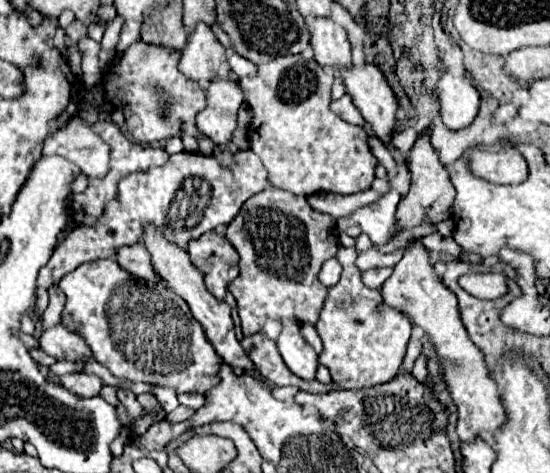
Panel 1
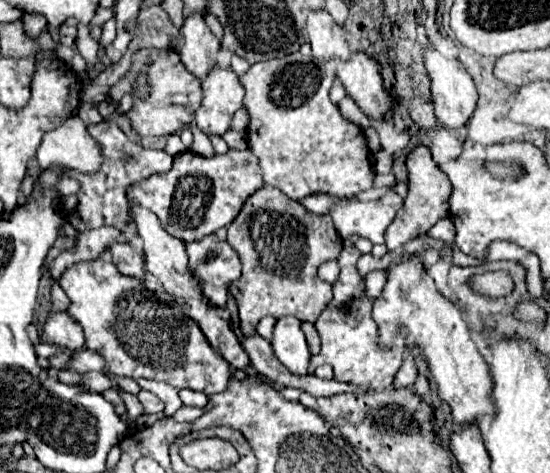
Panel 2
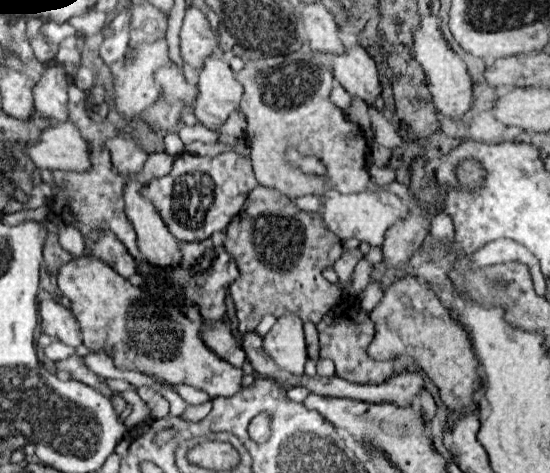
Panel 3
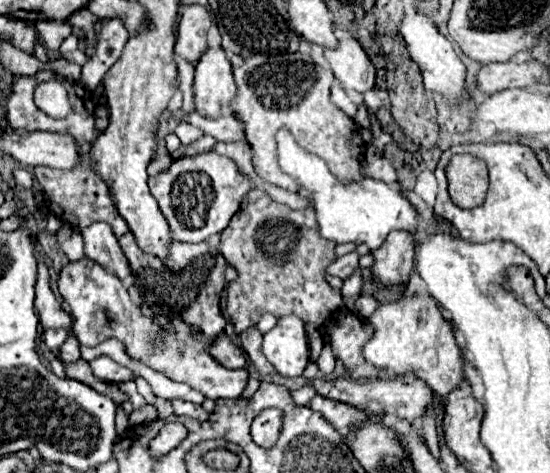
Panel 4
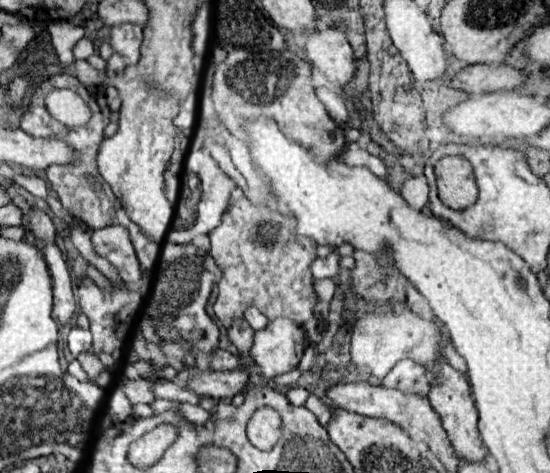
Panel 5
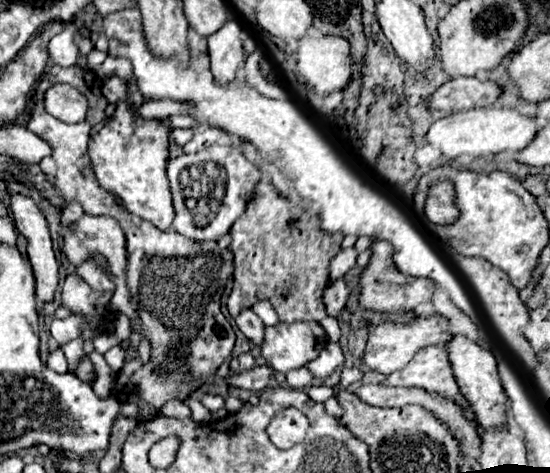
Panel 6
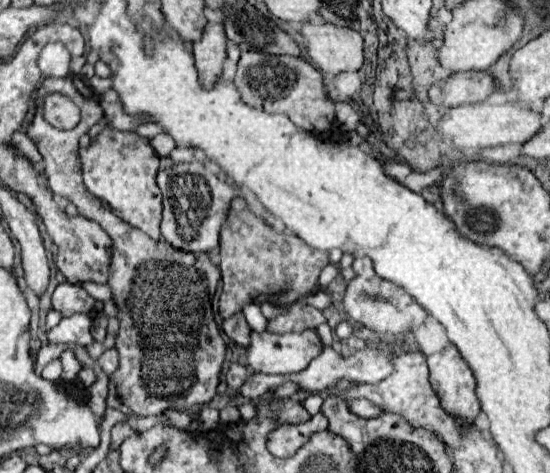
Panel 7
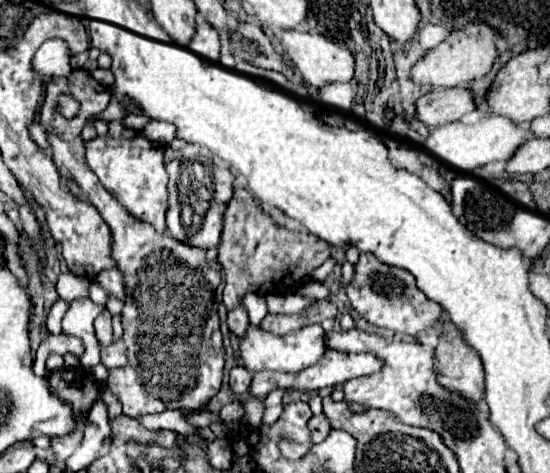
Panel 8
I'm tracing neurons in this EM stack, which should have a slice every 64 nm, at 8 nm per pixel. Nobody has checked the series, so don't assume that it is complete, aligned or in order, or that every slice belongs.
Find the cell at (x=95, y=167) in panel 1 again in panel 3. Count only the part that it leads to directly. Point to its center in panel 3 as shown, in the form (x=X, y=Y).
(x=62, y=148)

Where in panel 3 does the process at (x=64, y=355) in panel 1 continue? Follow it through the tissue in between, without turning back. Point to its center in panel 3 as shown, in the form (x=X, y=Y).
(x=55, y=320)

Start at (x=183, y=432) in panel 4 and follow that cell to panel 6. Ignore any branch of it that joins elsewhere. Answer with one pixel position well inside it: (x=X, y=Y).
(x=163, y=455)

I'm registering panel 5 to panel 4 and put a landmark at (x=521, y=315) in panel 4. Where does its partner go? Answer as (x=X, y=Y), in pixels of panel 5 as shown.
(x=516, y=314)

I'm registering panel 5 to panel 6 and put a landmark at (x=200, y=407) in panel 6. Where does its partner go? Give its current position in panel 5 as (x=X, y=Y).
(x=183, y=411)

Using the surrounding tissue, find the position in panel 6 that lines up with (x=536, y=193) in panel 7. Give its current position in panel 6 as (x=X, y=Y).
(x=522, y=204)

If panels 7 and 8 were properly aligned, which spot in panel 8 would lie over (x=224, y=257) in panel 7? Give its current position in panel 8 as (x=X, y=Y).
(x=228, y=248)

